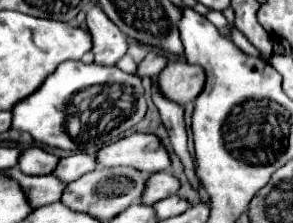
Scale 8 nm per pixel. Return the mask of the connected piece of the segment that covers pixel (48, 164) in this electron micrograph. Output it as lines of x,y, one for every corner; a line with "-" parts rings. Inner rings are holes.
30,147
20,153
18,157
18,167
20,171
30,171
28,175
50,175
52,169
56,167
58,157
42,151
40,147

